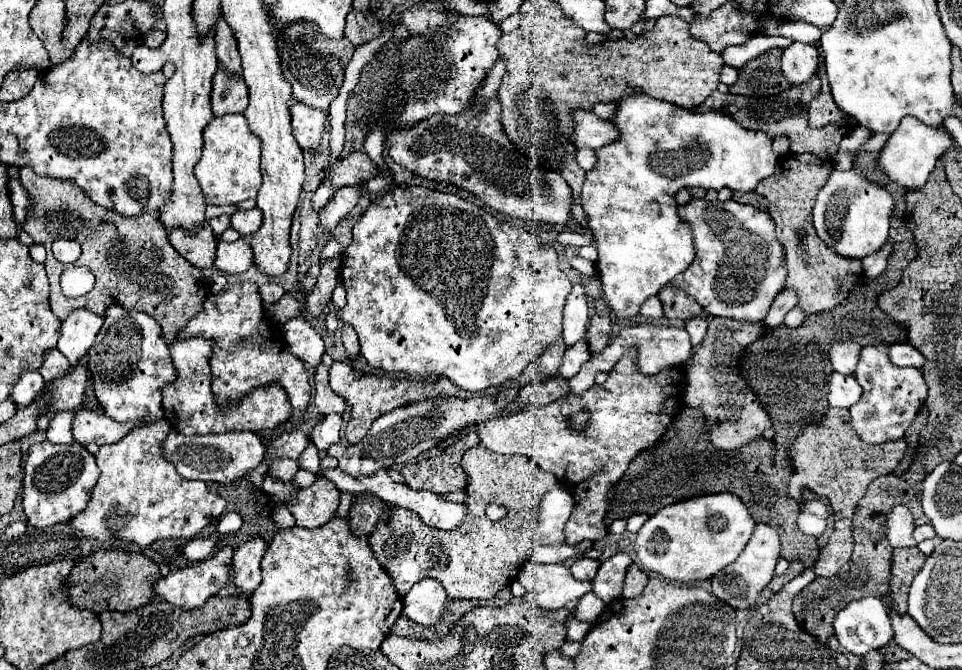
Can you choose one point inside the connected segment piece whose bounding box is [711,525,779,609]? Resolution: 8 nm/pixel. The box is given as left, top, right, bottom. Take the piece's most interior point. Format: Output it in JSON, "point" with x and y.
{"point":[739,584]}

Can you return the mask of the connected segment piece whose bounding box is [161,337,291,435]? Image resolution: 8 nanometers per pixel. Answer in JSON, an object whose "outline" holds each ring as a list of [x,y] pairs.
{"outline":[[[191,337],[189,341],[173,341],[169,345],[171,361],[177,369],[177,379],[161,389],[163,393],[163,411],[165,419],[171,427],[183,435],[205,435],[205,433],[233,433],[233,431],[263,431],[277,425],[283,425],[291,417],[289,395],[281,385],[261,385],[249,393],[249,397],[241,397],[233,409],[217,409],[213,405],[213,375],[209,357],[213,357],[213,341],[203,337]]]}

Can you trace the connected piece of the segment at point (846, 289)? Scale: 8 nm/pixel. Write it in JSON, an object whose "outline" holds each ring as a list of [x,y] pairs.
{"outline":[[[789,153],[785,157],[785,163],[787,169],[783,169],[783,173],[773,173],[765,181],[761,181],[757,185],[757,193],[769,199],[769,215],[777,225],[777,239],[785,249],[785,257],[787,257],[785,289],[797,291],[799,297],[797,307],[801,307],[805,315],[821,313],[825,309],[833,309],[835,305],[845,301],[845,297],[849,297],[851,289],[855,287],[855,283],[863,273],[863,267],[861,261],[857,259],[845,259],[833,253],[817,237],[813,229],[811,211],[819,189],[825,185],[829,173],[833,171],[833,165],[809,153],[805,155]]]}

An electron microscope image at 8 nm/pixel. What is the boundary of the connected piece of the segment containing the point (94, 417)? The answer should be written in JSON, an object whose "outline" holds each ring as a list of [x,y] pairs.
{"outline":[[[77,409],[75,417],[73,417],[71,433],[73,433],[73,439],[81,445],[89,445],[89,443],[107,445],[107,443],[117,443],[131,429],[135,429],[139,425],[141,425],[141,421],[117,423],[103,413],[89,413],[89,409]]]}

